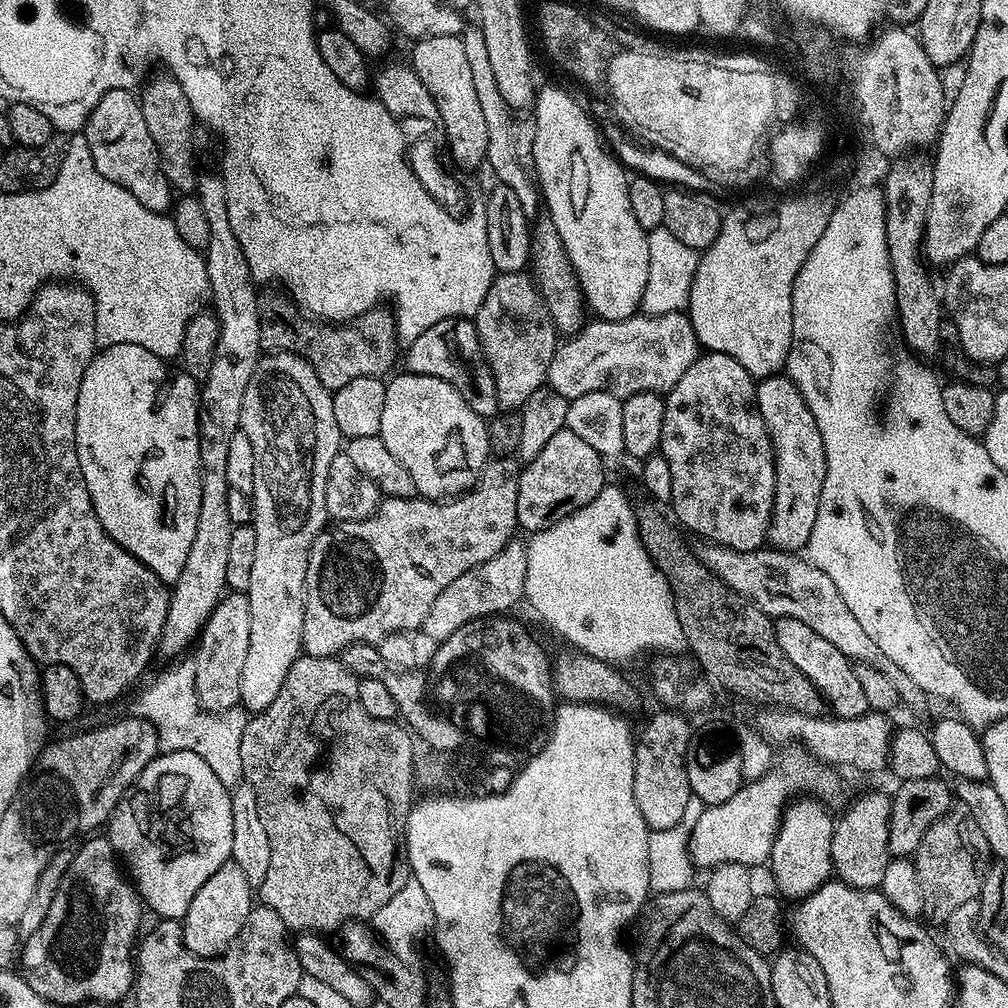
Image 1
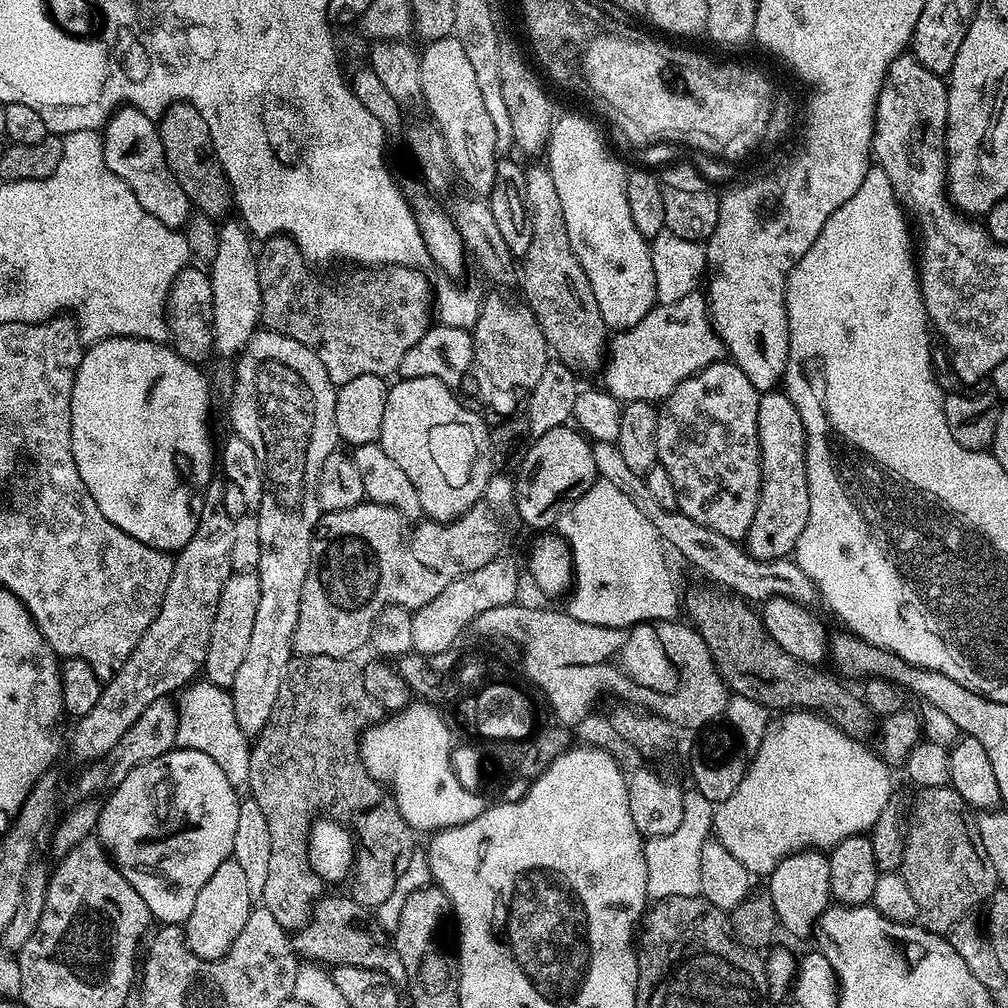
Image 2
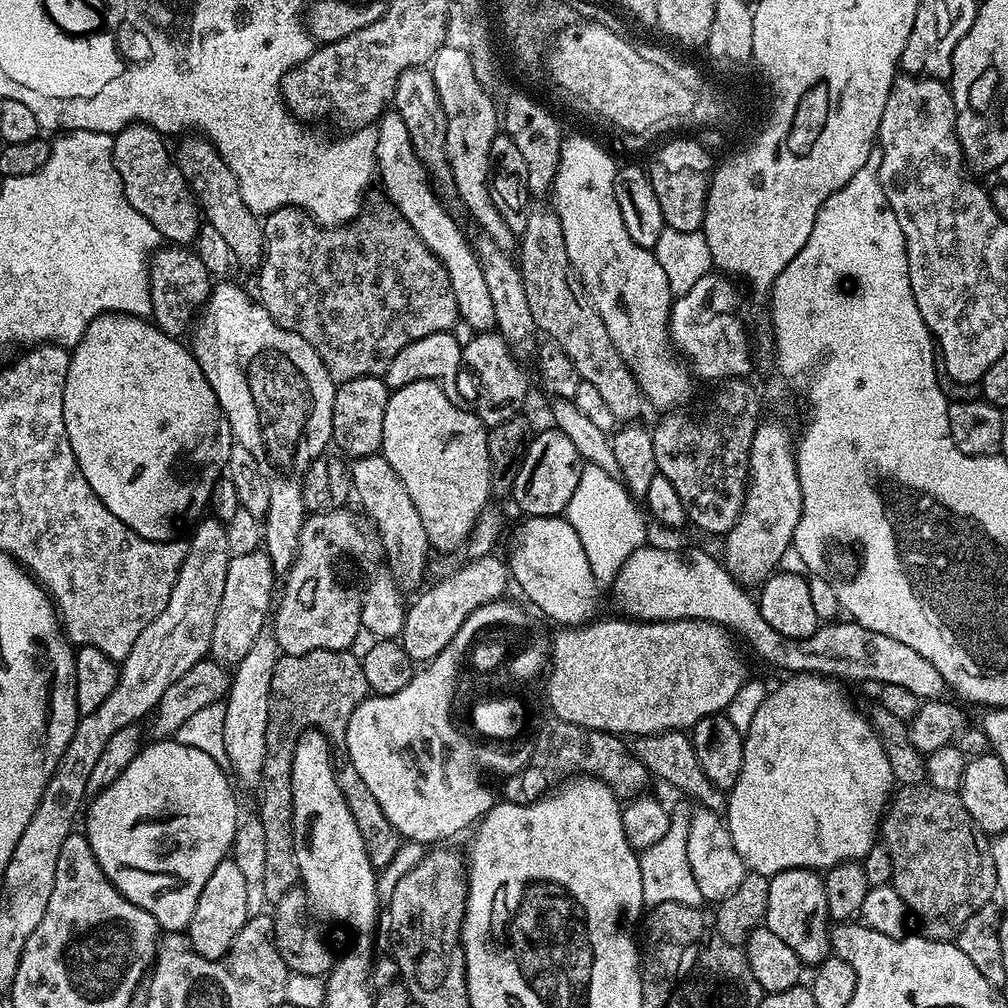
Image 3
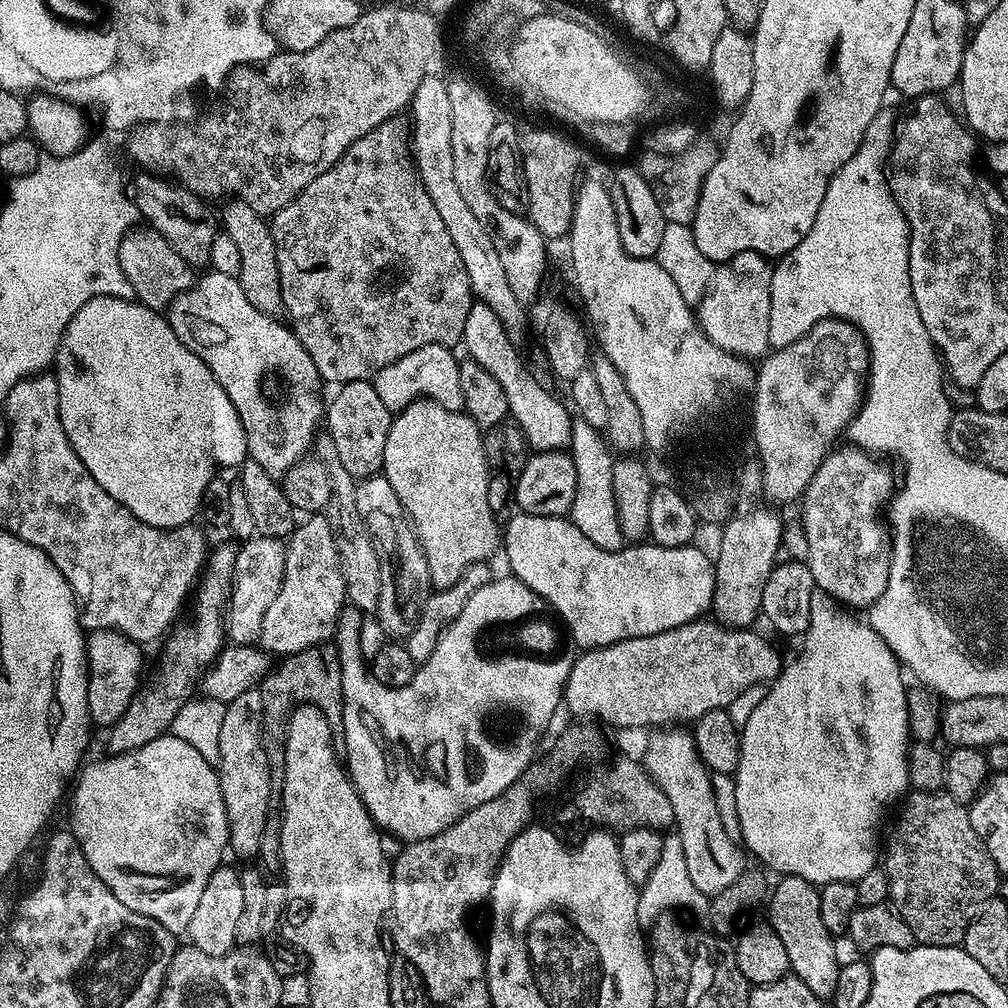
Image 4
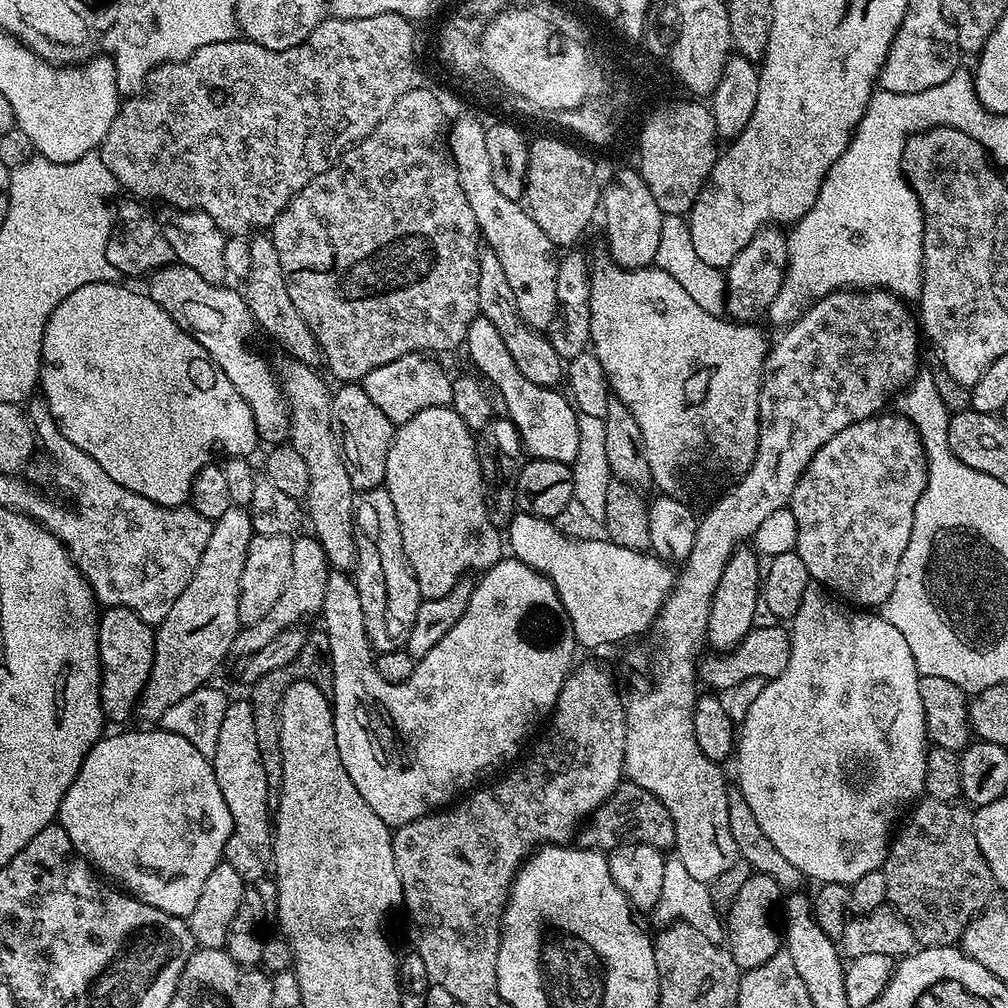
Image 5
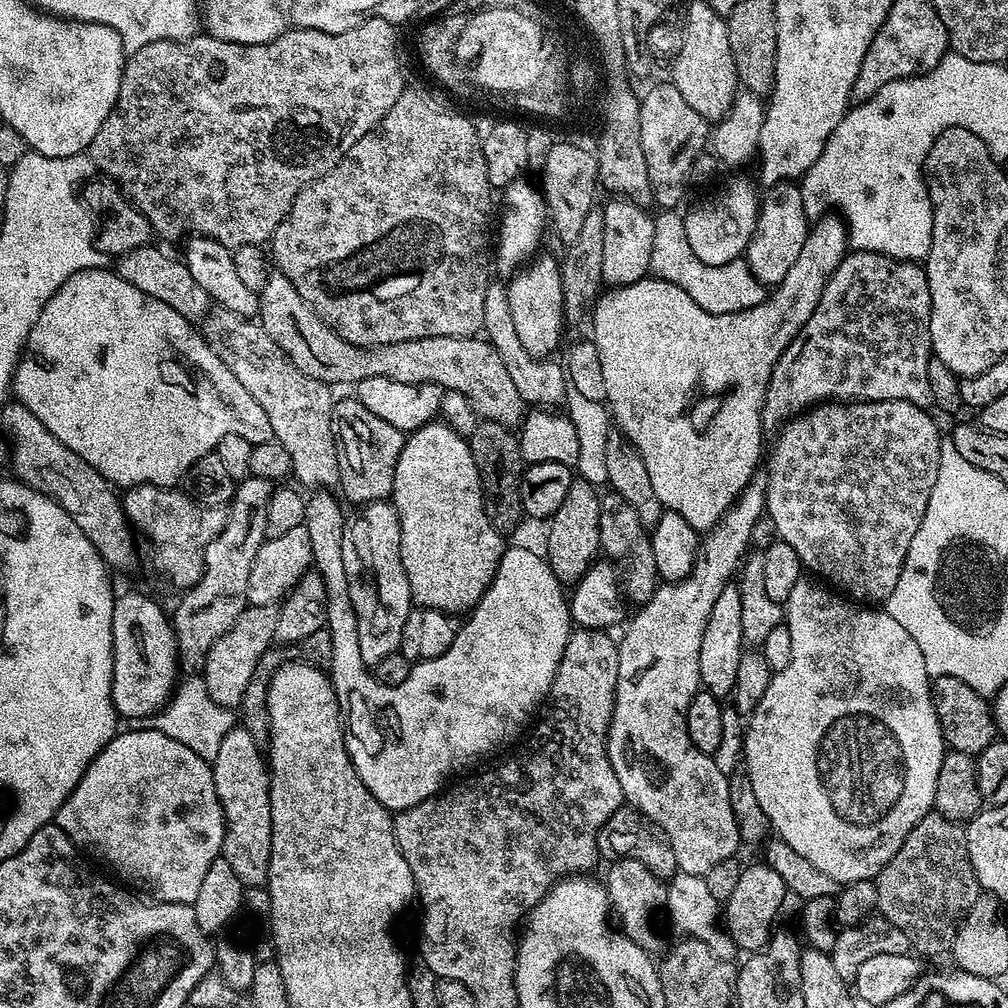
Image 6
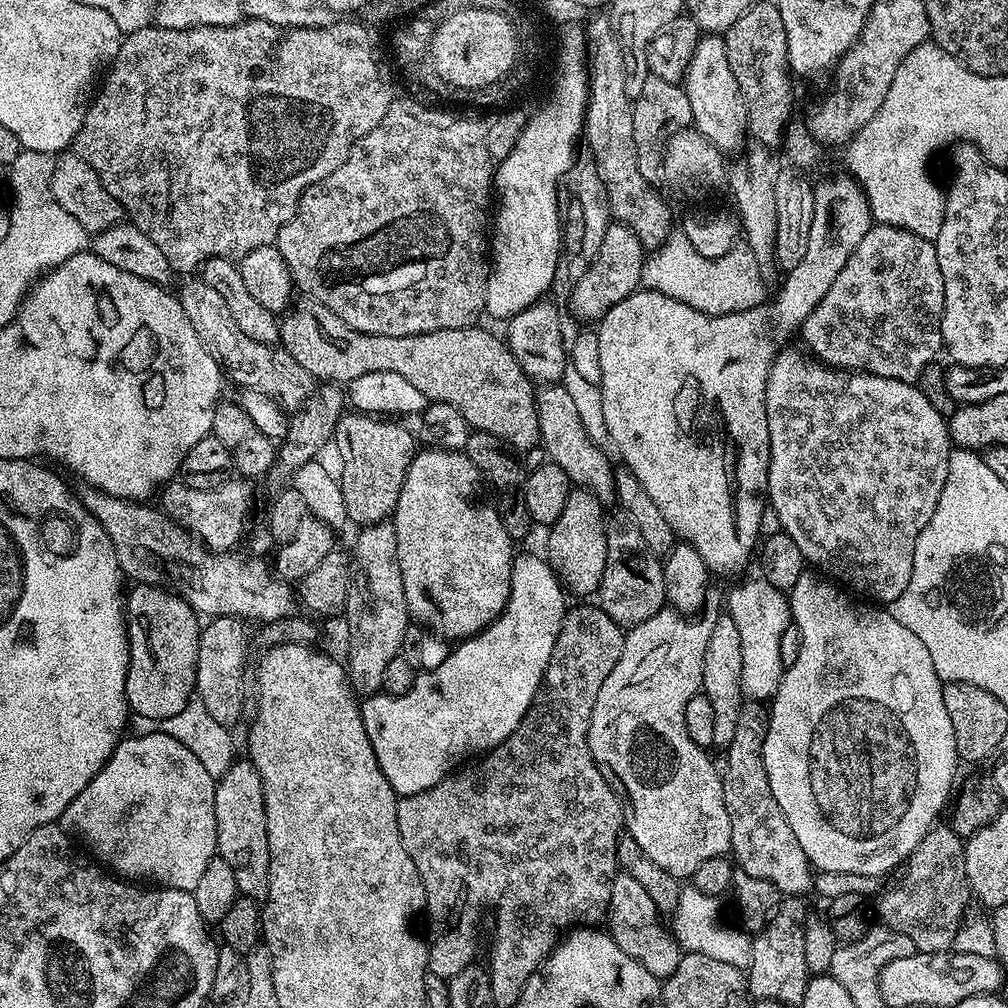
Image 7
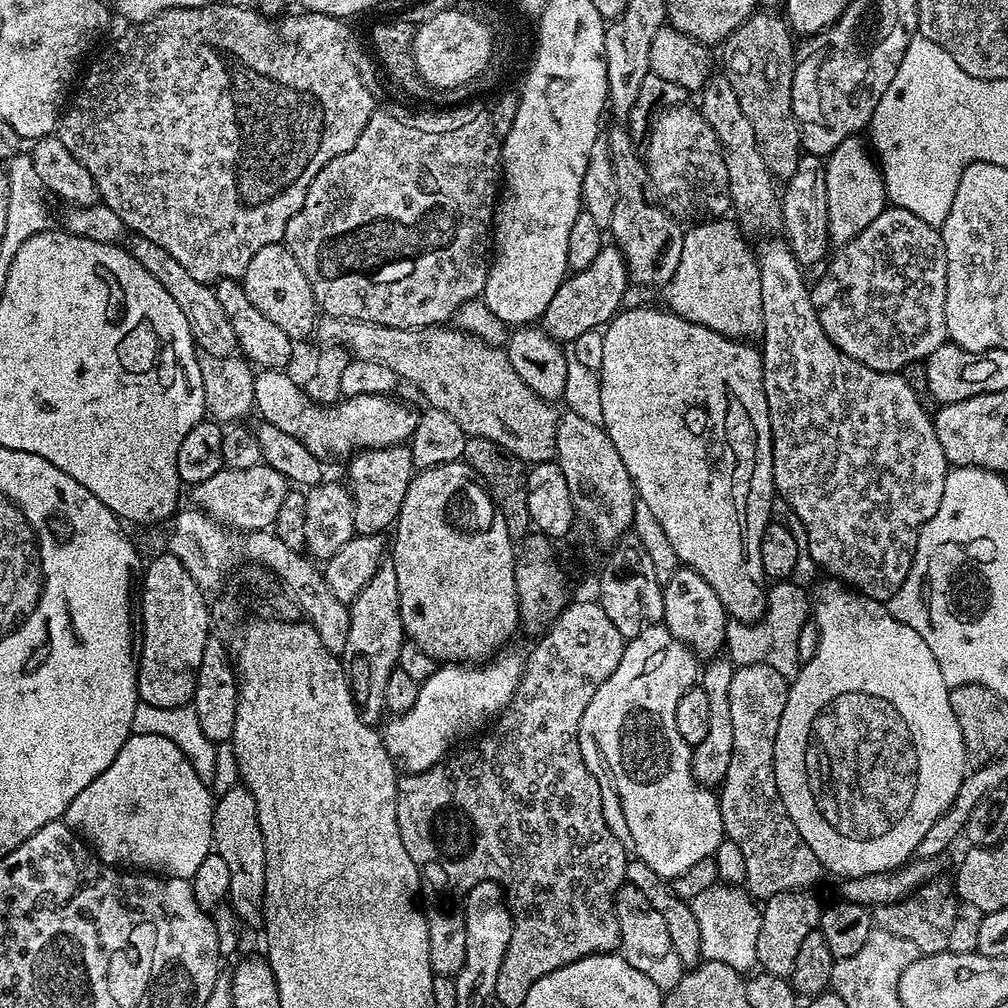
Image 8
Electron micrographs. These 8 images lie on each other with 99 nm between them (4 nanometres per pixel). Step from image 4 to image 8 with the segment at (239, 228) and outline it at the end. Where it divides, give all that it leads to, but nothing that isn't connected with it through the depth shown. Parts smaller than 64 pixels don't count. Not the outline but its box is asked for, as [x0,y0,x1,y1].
[314,316,558,465]

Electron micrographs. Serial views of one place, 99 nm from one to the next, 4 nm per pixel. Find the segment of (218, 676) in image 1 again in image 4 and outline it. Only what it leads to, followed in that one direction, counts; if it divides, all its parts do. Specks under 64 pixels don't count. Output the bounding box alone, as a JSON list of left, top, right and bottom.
[226,534,286,645]

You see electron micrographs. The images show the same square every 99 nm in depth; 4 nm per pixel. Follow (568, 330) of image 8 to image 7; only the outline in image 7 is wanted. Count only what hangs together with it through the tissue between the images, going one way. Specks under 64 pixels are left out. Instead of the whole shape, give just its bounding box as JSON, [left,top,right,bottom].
[572,222,646,322]

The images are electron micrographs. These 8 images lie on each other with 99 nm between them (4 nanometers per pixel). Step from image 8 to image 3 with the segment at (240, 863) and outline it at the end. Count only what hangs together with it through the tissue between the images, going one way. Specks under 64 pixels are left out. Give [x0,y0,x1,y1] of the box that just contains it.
[223,634,282,785]

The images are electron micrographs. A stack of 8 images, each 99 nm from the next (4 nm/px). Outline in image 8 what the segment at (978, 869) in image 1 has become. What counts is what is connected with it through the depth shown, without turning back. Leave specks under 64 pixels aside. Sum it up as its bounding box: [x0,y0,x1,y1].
[874,878,958,954]

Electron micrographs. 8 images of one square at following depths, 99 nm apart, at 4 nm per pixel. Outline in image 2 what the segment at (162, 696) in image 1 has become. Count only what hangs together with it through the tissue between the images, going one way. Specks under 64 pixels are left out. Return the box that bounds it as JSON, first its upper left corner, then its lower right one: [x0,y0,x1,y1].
[175,678,250,786]

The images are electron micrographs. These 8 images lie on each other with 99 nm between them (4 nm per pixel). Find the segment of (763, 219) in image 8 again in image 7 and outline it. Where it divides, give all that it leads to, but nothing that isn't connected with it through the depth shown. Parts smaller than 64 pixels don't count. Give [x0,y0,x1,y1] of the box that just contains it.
[682,35,750,154]

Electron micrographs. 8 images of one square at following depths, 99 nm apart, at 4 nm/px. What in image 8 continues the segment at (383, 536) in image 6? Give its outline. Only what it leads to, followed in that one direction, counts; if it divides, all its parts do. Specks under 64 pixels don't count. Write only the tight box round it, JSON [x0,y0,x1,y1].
[343,562,405,725]

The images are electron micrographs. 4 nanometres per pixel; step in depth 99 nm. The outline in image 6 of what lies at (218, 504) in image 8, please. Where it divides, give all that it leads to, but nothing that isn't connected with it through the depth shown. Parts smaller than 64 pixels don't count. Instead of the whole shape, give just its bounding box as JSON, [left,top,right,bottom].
[122,484,225,590]

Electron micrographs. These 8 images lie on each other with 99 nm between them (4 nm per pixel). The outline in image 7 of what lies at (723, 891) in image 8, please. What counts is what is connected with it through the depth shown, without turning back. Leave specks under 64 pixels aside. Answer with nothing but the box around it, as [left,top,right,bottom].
[670,886,752,970]

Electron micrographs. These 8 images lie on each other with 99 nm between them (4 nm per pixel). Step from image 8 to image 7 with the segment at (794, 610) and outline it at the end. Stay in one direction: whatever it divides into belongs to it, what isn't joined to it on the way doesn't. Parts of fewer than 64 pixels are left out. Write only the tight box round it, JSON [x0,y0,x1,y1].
[726,566,793,702]

